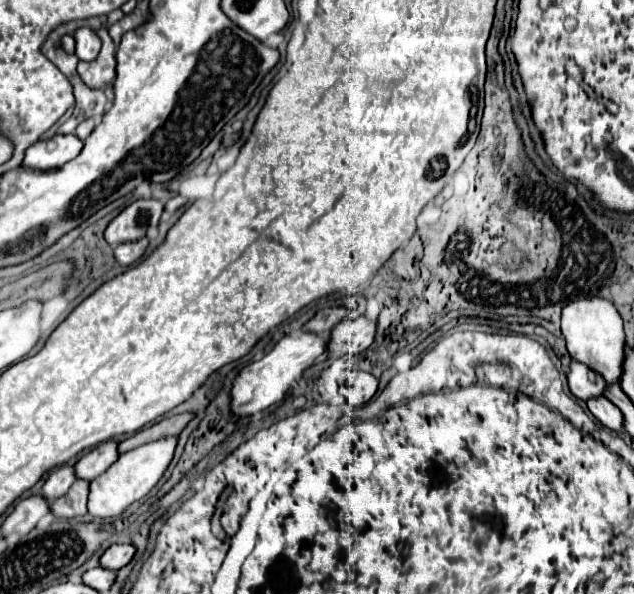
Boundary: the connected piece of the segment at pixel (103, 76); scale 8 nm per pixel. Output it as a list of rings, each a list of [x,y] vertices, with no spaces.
[[[101,27],[97,35],[102,41],[99,57],[91,63],[79,61],[77,73],[81,75],[83,83],[91,89],[101,89],[107,85],[113,85],[113,75],[115,75],[115,45],[109,35],[107,27]]]

